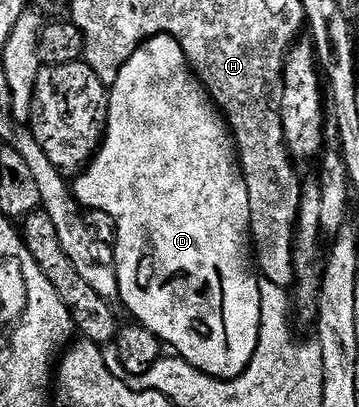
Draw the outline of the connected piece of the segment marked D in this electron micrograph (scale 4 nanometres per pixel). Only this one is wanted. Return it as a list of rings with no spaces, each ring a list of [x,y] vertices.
[[[158,34],[151,37],[130,55],[108,94],[108,128],[104,130],[104,142],[96,156],[88,162],[83,173],[74,181],[74,196],[85,210],[97,209],[100,213],[112,217],[116,224],[116,253],[114,264],[120,288],[119,300],[133,313],[135,320],[145,325],[159,337],[165,346],[173,345],[175,352],[189,361],[195,369],[201,369],[211,377],[230,381],[240,377],[250,363],[260,338],[260,283],[261,278],[254,268],[254,253],[250,248],[252,224],[250,223],[250,191],[246,191],[246,179],[240,169],[240,159],[236,152],[236,140],[224,119],[224,114],[216,108],[204,84],[192,72],[182,47],[173,37]]]

